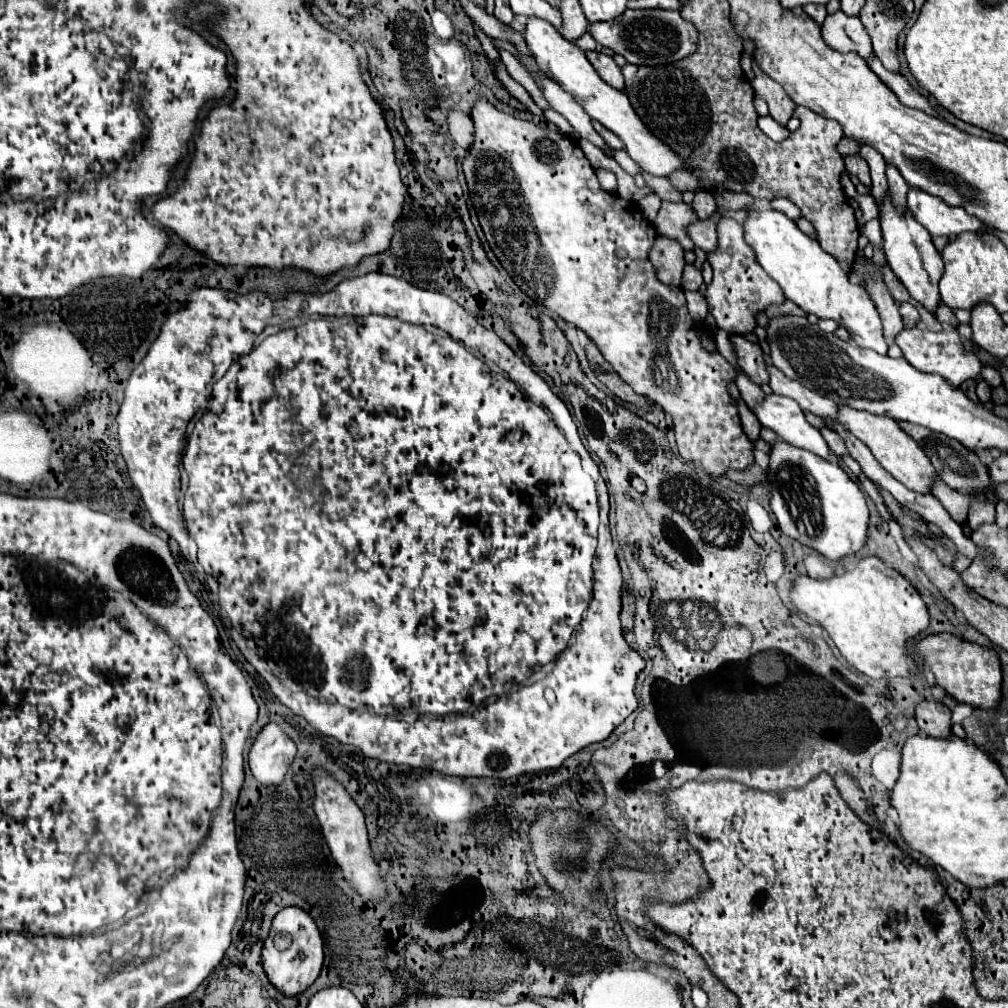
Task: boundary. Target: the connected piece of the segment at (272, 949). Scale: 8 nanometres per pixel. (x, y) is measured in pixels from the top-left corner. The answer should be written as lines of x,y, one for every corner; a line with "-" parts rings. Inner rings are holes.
300,907
282,909
274,917
268,939
262,945
262,967
268,975
268,981
286,997
300,995
318,979
322,959
322,935
314,919

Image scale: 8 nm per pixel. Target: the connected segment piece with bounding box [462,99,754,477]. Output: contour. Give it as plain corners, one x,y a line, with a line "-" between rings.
486,99
478,101
472,109
472,121
476,127
476,139
472,149
468,151
462,169
466,175
466,183
470,189
470,197
472,197
472,205
476,207
480,225
486,233
486,239
494,251
494,255
498,257
498,261
502,263
502,267
508,271
508,275
512,277
512,281
528,295
532,297
532,301
544,305
546,309
558,313
564,321
576,325
578,329
582,329
592,341
594,345
600,349
600,353
604,355
604,359
614,367
614,371
638,393
644,395
648,399
652,399
654,403
658,403
666,413
670,413
674,419
674,431
676,431
676,443
678,443
678,451
680,457
692,463
700,463
700,467
710,475
710,477
724,477
728,469
736,469
736,471
744,471
750,465
754,465
754,455
752,449
754,445
750,443
750,439
746,437
746,433
742,431
740,425
740,417
738,417
738,407
736,401
730,397
728,393
728,383
736,379
738,371
736,367
732,367
718,351
708,351
702,345
700,339
700,331
694,327
694,319
690,317
688,309
686,309
686,299
684,299
684,291
682,287
674,287
674,285
664,285
658,281
656,277
656,269
652,267
650,259
648,259
648,249
654,245
654,237
656,237
656,229
654,225
644,217
642,209
638,209
636,203
632,201
622,201
620,197
610,195
608,191
604,191
598,183
596,171
592,169
592,165
588,163
588,159
584,157
580,145
570,139
560,135
558,131
548,131
544,127
534,125
532,121
524,121
512,115
506,115
502,111
498,111
496,107
492,107

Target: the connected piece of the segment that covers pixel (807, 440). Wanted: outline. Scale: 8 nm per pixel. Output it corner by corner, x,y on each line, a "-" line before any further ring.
770,395
760,405
756,405
754,415
762,423
762,427
772,429
786,443
812,451
822,459
832,459
832,451
822,439
820,431
806,421
798,403
790,397

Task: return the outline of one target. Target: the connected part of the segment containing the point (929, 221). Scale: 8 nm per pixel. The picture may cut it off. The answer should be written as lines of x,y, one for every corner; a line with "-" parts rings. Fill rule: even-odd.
922,189
908,191
908,209
932,237
960,235
964,231
974,231
982,235
990,229
990,225
978,221
978,217
970,217
962,207
946,205
940,197
934,197

